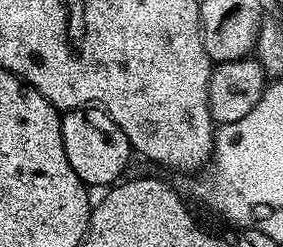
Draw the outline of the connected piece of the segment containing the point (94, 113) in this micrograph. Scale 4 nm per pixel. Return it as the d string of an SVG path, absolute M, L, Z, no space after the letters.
M95 105L68 109L63 112L60 124L66 161L70 161L70 169L78 173L85 185L92 189L104 189L115 184L125 174L123 171L128 167L128 158L133 158L134 152L126 133L118 129L116 122L104 110Z

